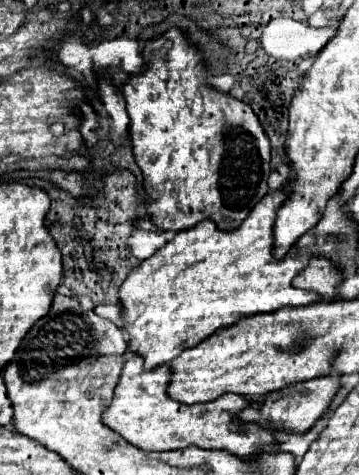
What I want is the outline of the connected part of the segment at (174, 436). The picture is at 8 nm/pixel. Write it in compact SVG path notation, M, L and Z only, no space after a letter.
M130 356L122 368L120 382L114 390L110 408L102 414L102 422L120 434L126 442L142 450L180 450L188 446L226 450L238 458L254 458L262 448L274 444L274 432L258 424L244 424L236 414L220 412L220 404L246 404L248 400L238 394L224 394L206 404L180 404L166 392L170 382L170 368L158 366L150 372L142 368L142 358Z

